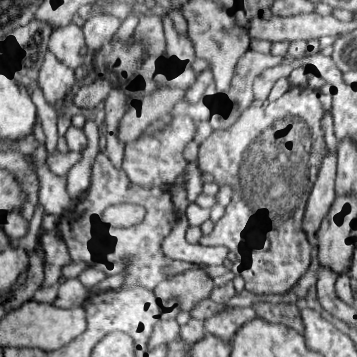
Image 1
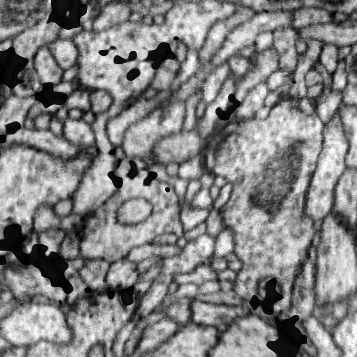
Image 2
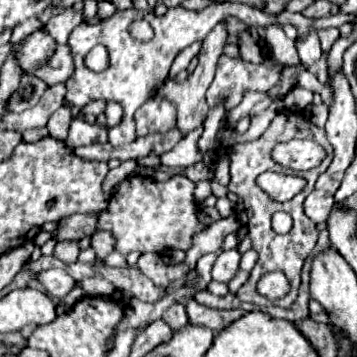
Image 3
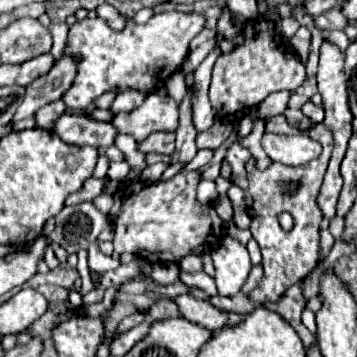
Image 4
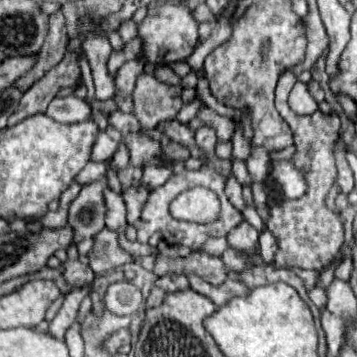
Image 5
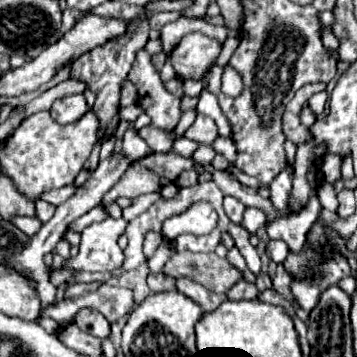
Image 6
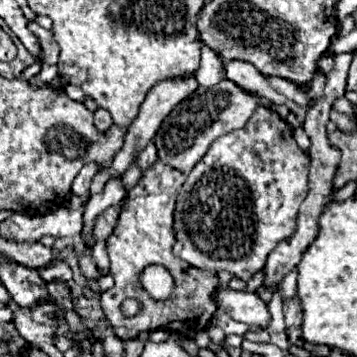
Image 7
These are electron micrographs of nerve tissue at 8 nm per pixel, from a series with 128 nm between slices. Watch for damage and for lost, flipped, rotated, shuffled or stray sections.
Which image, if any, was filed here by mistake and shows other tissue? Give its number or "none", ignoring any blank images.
7

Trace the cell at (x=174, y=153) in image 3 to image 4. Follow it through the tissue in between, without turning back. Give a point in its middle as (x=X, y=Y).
(x=203, y=117)

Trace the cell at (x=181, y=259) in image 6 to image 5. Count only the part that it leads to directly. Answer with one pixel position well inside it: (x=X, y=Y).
(x=211, y=269)

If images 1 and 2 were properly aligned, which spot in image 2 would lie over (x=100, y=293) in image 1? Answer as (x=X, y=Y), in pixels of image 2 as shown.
(x=94, y=296)

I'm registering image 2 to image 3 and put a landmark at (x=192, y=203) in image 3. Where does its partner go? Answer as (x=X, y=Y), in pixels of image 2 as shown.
(x=189, y=205)

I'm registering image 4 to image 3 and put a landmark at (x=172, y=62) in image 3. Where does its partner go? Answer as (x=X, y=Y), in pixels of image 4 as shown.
(x=167, y=62)

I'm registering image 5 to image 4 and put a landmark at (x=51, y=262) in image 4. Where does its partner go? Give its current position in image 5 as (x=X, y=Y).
(x=61, y=250)

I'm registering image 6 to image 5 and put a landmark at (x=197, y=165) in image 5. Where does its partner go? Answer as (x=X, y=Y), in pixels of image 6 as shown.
(x=198, y=174)

